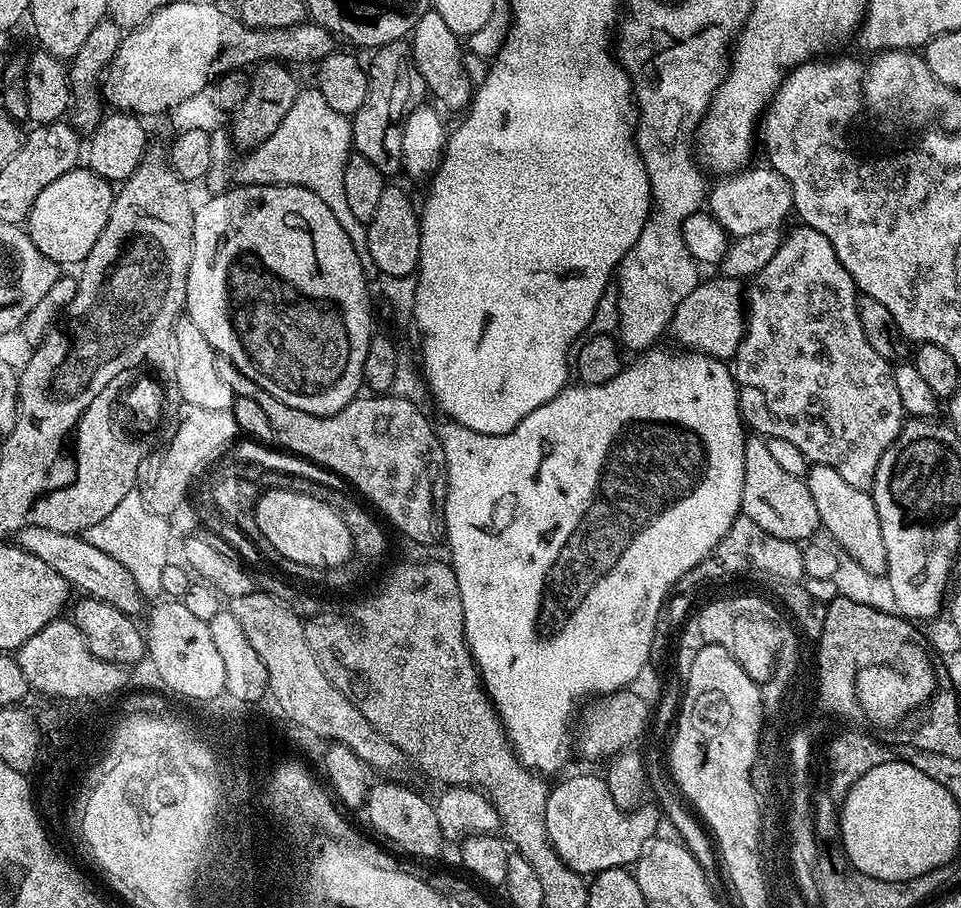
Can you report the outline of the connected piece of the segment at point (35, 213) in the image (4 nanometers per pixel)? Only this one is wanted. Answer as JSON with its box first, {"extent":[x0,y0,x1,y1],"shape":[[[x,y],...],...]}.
{"extent":[26,166,114,266],"shape":[[[87,166],[71,168],[66,174],[54,178],[42,194],[34,202],[26,221],[28,237],[56,264],[79,266],[94,250],[94,242],[98,234],[102,234],[102,226],[106,226],[106,218],[110,218],[110,206],[114,188],[111,183],[93,172]]]}

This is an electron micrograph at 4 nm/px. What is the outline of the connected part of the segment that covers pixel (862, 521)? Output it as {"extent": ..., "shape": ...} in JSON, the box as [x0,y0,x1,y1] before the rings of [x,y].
{"extent":[806,464,888,573],"shape":[[[812,464],[806,479],[814,506],[818,506],[823,531],[828,531],[841,549],[845,548],[843,551],[848,558],[870,572],[883,573],[888,567],[886,545],[882,543],[882,526],[878,526],[878,510],[872,501],[871,491],[863,492],[858,490],[858,486],[850,486],[850,482],[846,482],[838,470],[821,464]]]}

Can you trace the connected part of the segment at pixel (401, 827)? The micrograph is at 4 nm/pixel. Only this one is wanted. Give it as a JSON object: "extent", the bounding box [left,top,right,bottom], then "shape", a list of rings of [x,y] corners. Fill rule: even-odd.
{"extent":[366,778,446,856],"shape":[[[384,778],[381,784],[373,783],[368,790],[366,813],[368,820],[389,840],[397,844],[404,852],[412,856],[436,856],[440,847],[446,844],[446,838],[438,826],[436,810],[431,799],[419,796],[412,788],[404,784],[395,784],[395,779]]]}

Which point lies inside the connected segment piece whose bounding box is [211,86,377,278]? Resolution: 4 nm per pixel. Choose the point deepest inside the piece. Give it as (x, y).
(310, 148)

